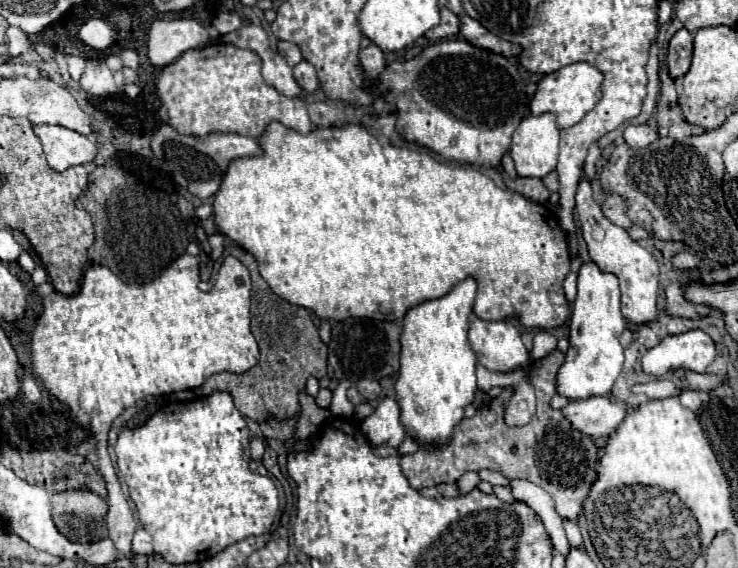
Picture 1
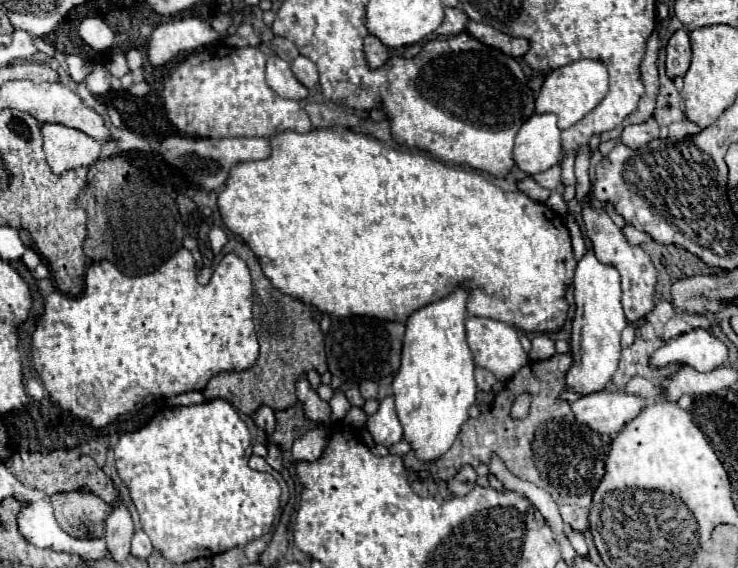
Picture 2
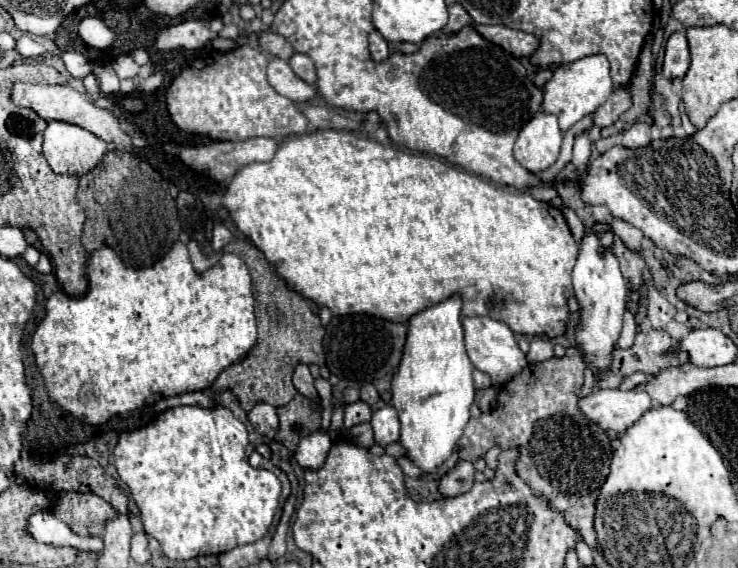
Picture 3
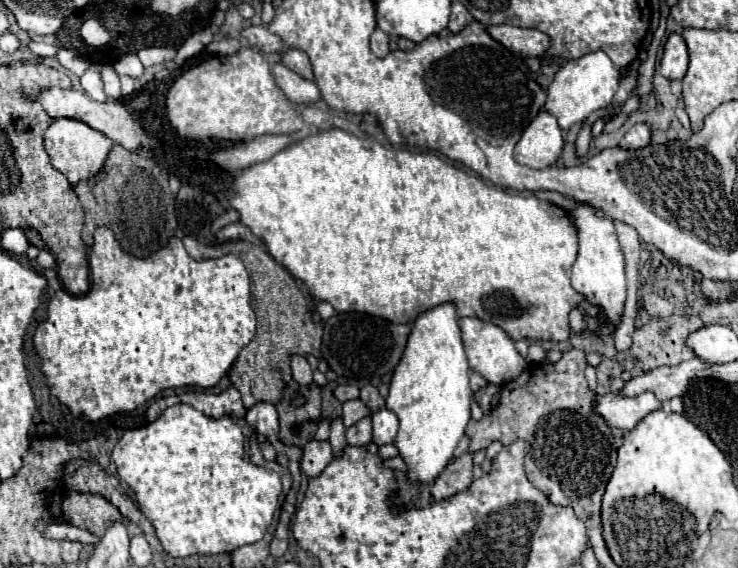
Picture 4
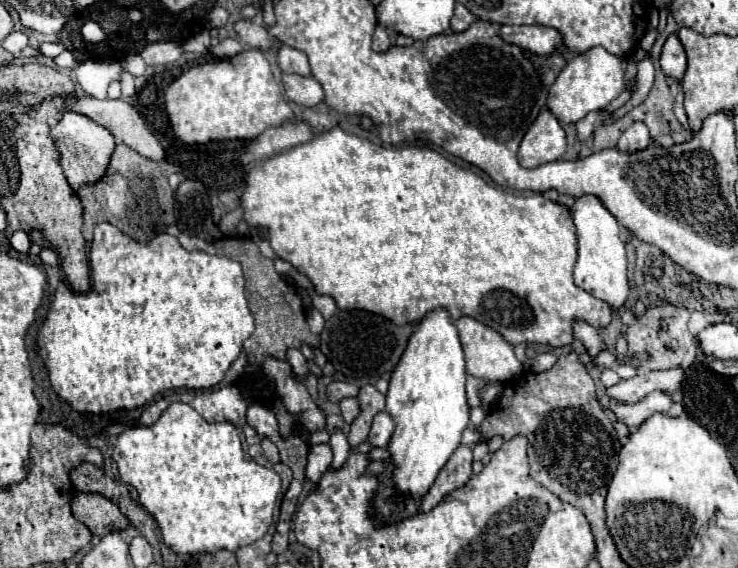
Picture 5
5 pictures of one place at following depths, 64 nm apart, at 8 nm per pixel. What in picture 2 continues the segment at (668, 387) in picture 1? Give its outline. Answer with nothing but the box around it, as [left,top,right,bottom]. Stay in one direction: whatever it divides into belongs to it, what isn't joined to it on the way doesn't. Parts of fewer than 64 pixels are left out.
[626,376,662,398]

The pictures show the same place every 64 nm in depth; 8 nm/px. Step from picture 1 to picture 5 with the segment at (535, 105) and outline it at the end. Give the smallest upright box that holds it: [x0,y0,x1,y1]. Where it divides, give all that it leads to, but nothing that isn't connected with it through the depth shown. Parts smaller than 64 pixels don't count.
[548,46,626,124]

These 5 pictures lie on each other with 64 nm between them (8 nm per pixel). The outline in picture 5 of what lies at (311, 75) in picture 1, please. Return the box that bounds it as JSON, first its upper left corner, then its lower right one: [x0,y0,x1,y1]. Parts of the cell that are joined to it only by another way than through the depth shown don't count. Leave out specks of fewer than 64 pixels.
[276,46,310,76]

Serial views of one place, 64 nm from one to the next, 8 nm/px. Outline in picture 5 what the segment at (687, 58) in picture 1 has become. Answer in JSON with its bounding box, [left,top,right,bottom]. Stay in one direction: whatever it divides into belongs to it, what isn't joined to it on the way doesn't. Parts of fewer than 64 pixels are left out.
[660,34,686,80]

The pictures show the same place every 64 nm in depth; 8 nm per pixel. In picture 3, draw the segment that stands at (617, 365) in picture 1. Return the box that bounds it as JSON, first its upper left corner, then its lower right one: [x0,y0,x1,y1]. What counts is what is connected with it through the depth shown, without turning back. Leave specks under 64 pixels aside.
[572,228,628,370]

